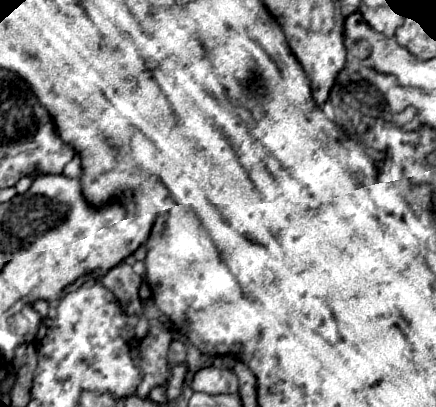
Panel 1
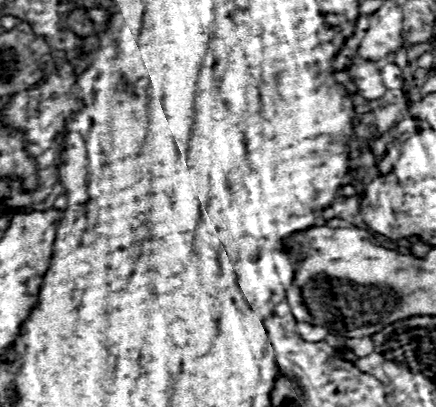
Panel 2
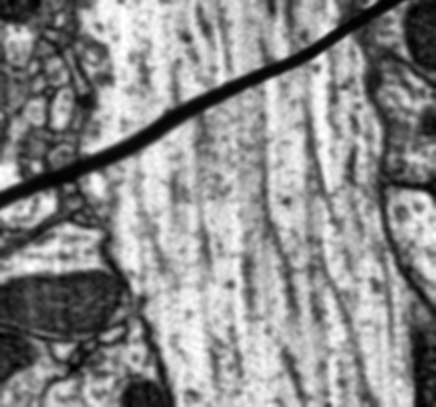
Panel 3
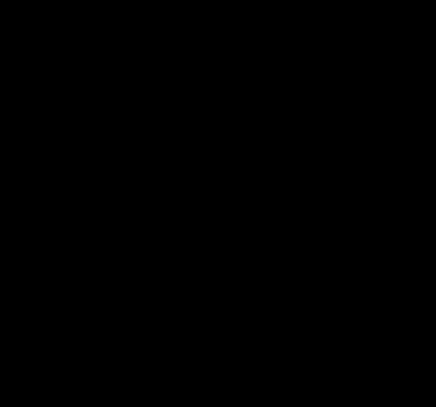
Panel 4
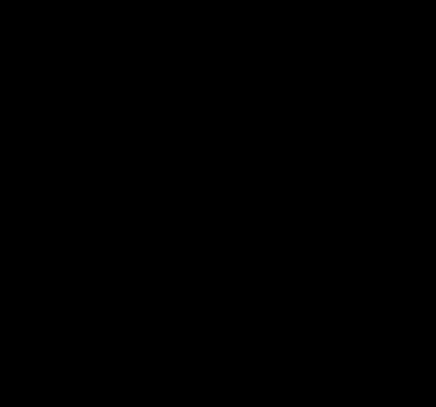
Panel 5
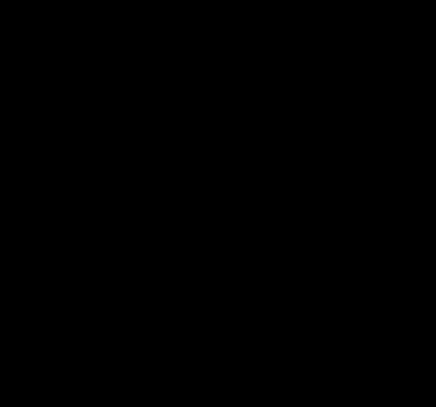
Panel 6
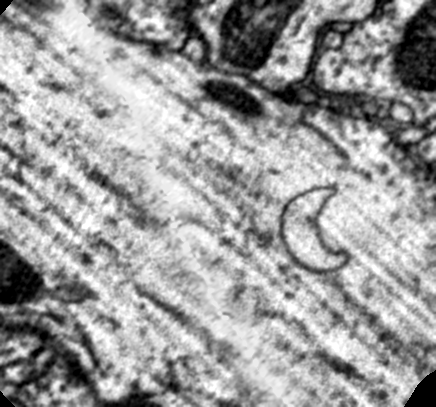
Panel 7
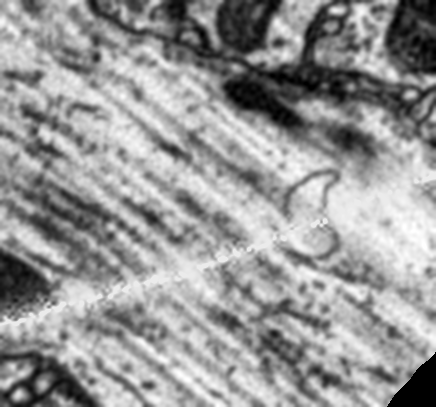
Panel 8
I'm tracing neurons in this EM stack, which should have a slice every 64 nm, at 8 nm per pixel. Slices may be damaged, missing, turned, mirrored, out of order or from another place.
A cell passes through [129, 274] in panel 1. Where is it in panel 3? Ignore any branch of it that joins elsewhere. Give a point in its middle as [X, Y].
[73, 203]

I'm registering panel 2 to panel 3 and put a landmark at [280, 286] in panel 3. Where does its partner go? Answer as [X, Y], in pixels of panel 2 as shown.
[156, 316]

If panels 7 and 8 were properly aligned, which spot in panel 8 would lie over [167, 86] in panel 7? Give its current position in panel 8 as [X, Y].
[164, 78]

